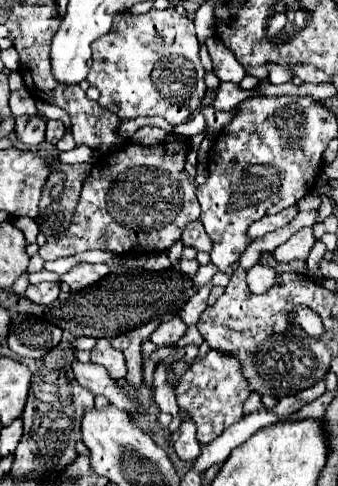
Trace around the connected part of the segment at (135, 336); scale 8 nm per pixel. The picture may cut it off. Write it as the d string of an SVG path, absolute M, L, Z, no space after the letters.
M149 320L125 334L119 334L117 338L111 338L111 344L123 352L125 360L127 360L127 382L137 388L143 380L143 352L141 352L141 344L145 340L149 340L149 336L153 334L153 330L159 326L159 320Z

